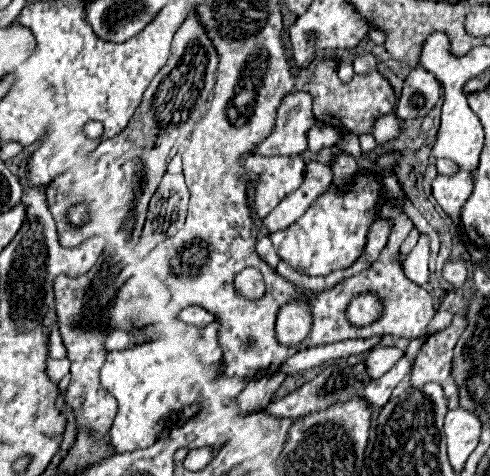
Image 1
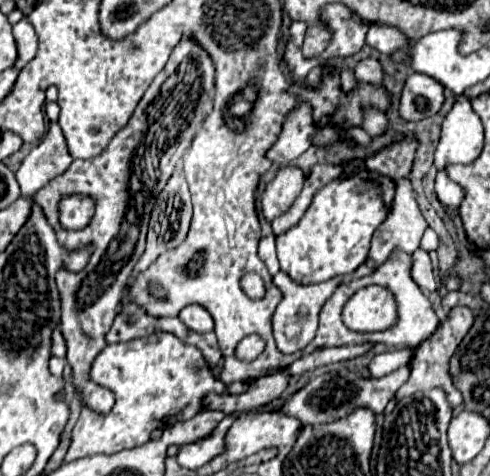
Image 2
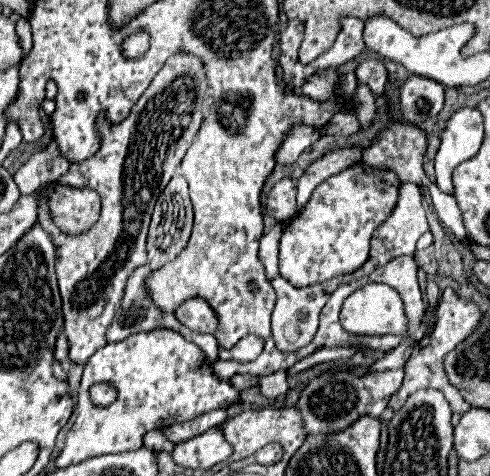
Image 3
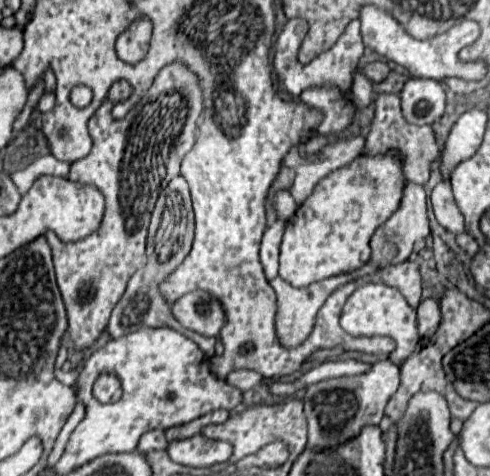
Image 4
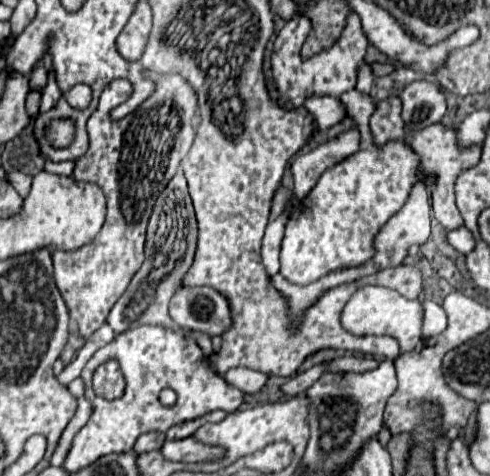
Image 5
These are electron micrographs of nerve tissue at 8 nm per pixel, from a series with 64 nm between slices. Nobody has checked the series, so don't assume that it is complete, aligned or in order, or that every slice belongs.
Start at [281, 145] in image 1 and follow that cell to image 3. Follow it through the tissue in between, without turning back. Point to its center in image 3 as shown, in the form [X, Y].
[302, 137]

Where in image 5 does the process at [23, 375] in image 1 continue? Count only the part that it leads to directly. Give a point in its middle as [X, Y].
[3, 346]

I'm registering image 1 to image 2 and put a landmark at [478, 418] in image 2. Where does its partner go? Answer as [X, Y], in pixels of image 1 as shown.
[476, 415]

